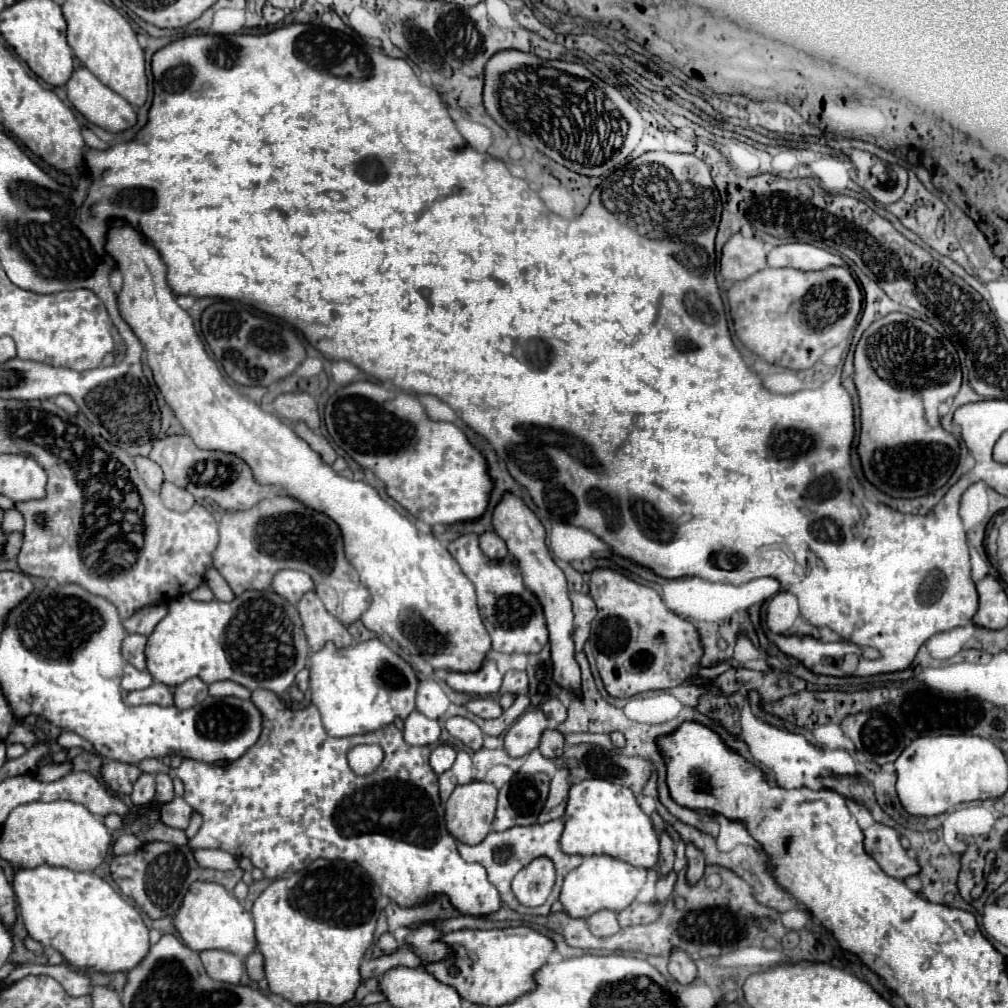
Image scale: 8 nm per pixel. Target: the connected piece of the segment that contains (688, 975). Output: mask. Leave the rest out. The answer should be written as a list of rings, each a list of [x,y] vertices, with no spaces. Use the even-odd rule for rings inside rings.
[[[673,950],[669,958],[669,974],[679,982],[679,984],[691,984],[697,978],[697,966],[689,958],[687,952]]]

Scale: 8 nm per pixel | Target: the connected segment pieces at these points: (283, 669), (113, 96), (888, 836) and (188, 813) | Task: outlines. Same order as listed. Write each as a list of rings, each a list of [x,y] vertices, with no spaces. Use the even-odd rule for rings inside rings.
[[[243,592],[233,602],[197,602],[189,596],[181,596],[169,602],[167,616],[157,624],[155,632],[147,642],[147,670],[149,674],[169,687],[177,686],[193,676],[199,676],[203,682],[213,684],[219,680],[237,682],[249,690],[265,688],[277,694],[285,694],[285,690],[295,682],[299,670],[307,666],[309,646],[303,634],[301,618],[293,604],[277,596],[275,592]]]
[[[85,66],[77,68],[71,76],[71,80],[67,82],[67,96],[69,102],[93,124],[97,124],[99,128],[107,130],[107,132],[123,132],[129,130],[137,124],[137,112],[135,108],[117,92],[113,92],[111,88],[107,88],[105,84],[101,84]]]
[[[875,822],[871,828],[867,828],[863,844],[867,854],[873,856],[875,862],[883,868],[883,872],[893,878],[905,880],[921,872],[919,862],[909,858],[907,850],[901,846],[899,834],[885,824]]]
[[[179,796],[173,802],[161,806],[161,820],[171,828],[185,830],[189,826],[191,816],[193,816],[193,808]]]

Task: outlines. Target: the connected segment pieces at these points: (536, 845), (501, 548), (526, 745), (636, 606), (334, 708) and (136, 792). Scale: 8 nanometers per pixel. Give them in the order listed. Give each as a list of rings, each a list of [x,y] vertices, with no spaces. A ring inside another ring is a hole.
[[[557,818],[557,820],[545,822],[545,824],[533,824],[533,826],[525,826],[525,828],[509,828],[509,830],[505,830],[505,832],[489,832],[489,834],[485,836],[485,840],[483,840],[481,844],[477,844],[477,846],[467,846],[467,844],[463,844],[463,842],[457,842],[457,850],[459,850],[459,854],[461,854],[461,858],[463,858],[465,862],[469,862],[469,856],[497,856],[497,860],[493,860],[493,868],[485,868],[485,870],[487,870],[489,882],[497,886],[497,890],[499,890],[499,894],[501,894],[501,900],[503,900],[511,910],[515,910],[515,912],[519,912],[519,914],[543,914],[543,916],[545,916],[545,914],[549,914],[551,904],[559,898],[559,890],[561,890],[561,882],[563,882],[565,874],[567,874],[569,870],[577,868],[577,866],[583,862],[581,856],[571,856],[571,854],[565,854],[565,852],[561,850],[559,840],[561,840],[563,828],[565,828],[563,818]],[[539,856],[547,856],[549,860],[553,860],[555,872],[557,872],[557,880],[555,880],[555,886],[553,886],[551,896],[547,898],[547,902],[545,902],[543,906],[539,906],[539,908],[527,908],[527,906],[521,906],[519,900],[515,898],[515,894],[513,894],[513,890],[511,890],[511,880],[513,880],[513,876],[515,876],[523,866],[531,864],[531,862],[533,862],[535,858],[539,858]]]
[[[493,530],[479,536],[479,546],[485,552],[485,556],[489,556],[491,560],[503,560],[507,556],[505,542]]]
[[[541,708],[527,710],[505,734],[505,750],[511,756],[525,756],[535,750],[541,742],[543,732],[547,730],[549,720],[541,712]]]
[[[595,568],[589,572],[589,578],[591,578],[589,594],[595,600],[599,610],[591,624],[589,644],[593,648],[597,670],[601,674],[605,690],[615,698],[631,698],[639,692],[665,690],[665,688],[675,688],[683,684],[691,676],[691,672],[695,670],[701,658],[701,646],[699,646],[699,636],[695,626],[689,620],[671,612],[653,588],[637,584],[635,580],[627,578],[617,570]]]
[[[367,640],[349,648],[333,648],[333,644],[325,644],[321,652],[311,656],[311,662],[311,702],[319,708],[329,736],[345,738],[375,732],[393,724],[395,718],[405,720],[415,710],[419,680],[413,668],[379,640]]]
[[[141,774],[131,792],[131,802],[137,806],[145,806],[155,796],[155,774]]]

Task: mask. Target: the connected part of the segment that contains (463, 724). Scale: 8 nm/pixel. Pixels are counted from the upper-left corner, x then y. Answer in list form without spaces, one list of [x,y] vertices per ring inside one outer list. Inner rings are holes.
[[[453,716],[445,722],[445,728],[447,732],[461,740],[467,748],[471,748],[473,752],[483,748],[483,732],[481,728],[477,728],[477,724],[473,720],[467,720],[467,718],[461,718],[461,716]]]

